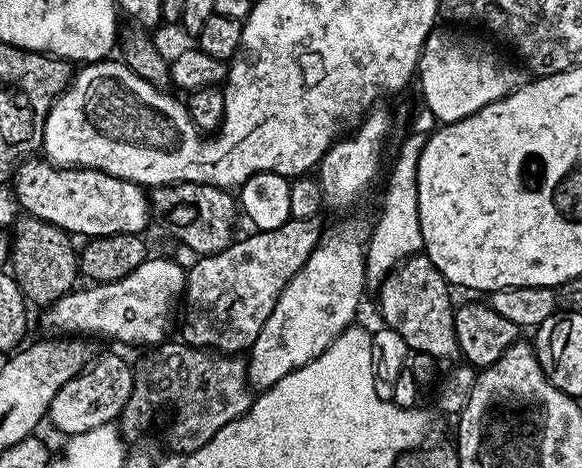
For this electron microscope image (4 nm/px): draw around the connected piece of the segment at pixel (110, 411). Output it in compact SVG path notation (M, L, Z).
M105 353L100 357L101 354L78 377L63 383L55 399L51 399L51 407L47 414L48 424L53 424L59 432L65 433L64 435L114 424L120 418L127 399L131 399L134 366L128 365L117 353Z

